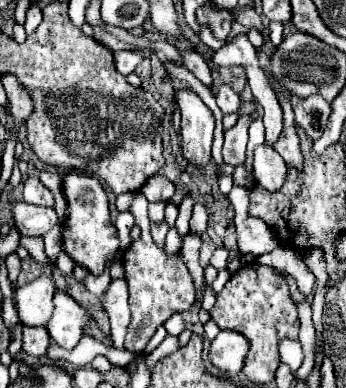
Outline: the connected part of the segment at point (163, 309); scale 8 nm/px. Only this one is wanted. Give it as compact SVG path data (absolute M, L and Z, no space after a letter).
M140 194L134 204L130 206L130 212L136 216L136 224L142 228L142 236L130 244L130 248L122 256L124 264L124 278L128 282L130 290L130 312L132 312L132 326L136 328L136 352L142 352L150 338L154 336L156 328L164 324L170 314L188 310L196 300L196 286L194 278L182 260L180 254L168 254L166 250L152 244L150 236L150 216L148 216L148 200Z

